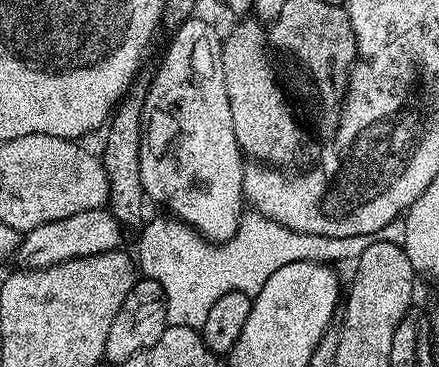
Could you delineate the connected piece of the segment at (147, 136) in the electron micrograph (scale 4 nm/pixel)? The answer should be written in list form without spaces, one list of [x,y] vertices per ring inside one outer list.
[[[201,17],[187,19],[181,27],[175,28],[171,32],[172,40],[168,43],[168,48],[164,51],[164,60],[160,63],[160,68],[156,71],[156,76],[152,79],[152,84],[147,84],[144,97],[144,118],[142,120],[142,130],[140,133],[140,172],[142,173],[142,185],[145,196],[156,203],[161,203],[164,207],[169,207],[171,214],[180,222],[188,224],[192,230],[203,235],[205,239],[217,244],[225,243],[228,239],[233,239],[240,224],[240,219],[246,214],[246,200],[244,198],[244,169],[246,166],[245,156],[238,145],[238,137],[234,133],[234,121],[230,113],[230,97],[226,97],[226,81],[224,80],[224,70],[220,60],[220,49],[222,46],[221,32],[216,32],[206,20]]]

